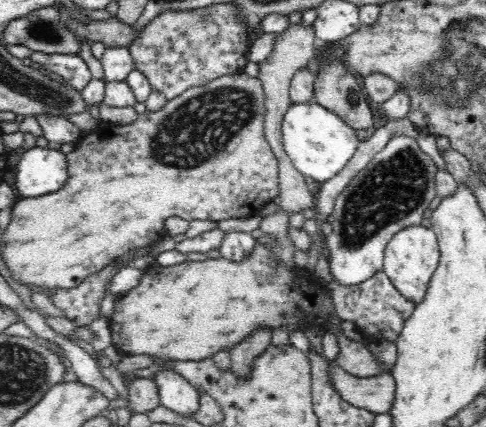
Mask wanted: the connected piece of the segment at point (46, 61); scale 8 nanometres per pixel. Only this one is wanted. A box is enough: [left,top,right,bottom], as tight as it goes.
[30,51,93,93]

